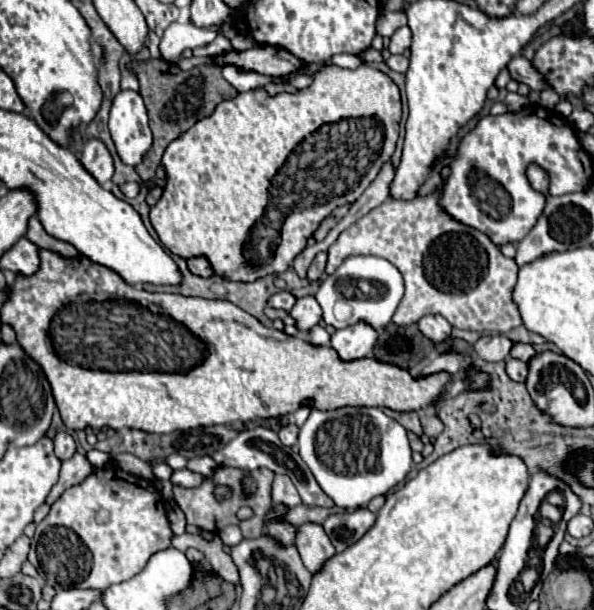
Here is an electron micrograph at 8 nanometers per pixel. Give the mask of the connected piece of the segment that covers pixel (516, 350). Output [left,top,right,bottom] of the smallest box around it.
[509,342,535,362]

